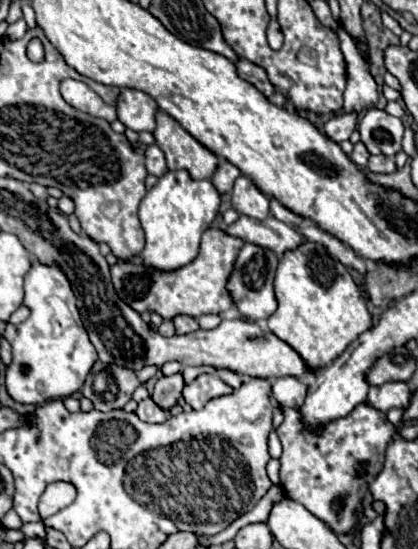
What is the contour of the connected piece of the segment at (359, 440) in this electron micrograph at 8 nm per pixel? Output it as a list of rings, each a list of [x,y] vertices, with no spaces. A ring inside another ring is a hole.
[[[273,401],[273,407],[283,413],[285,421],[279,425],[277,435],[283,445],[281,455],[281,487],[287,497],[307,507],[315,517],[325,521],[335,533],[349,533],[355,525],[357,505],[363,501],[367,487],[375,481],[383,465],[385,445],[393,439],[395,425],[387,421],[387,415],[371,407],[369,403],[357,405],[349,417],[331,421],[321,437],[313,437],[301,429],[297,421],[297,409],[281,407]]]

